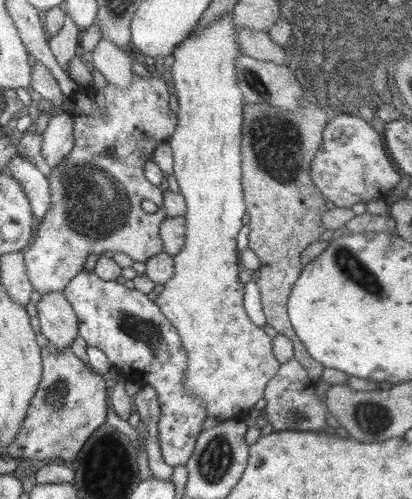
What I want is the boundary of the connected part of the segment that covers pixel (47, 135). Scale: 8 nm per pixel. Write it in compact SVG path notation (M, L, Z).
M67 112L52 116L42 133L41 155L45 163L54 169L71 153L74 146L74 120Z

